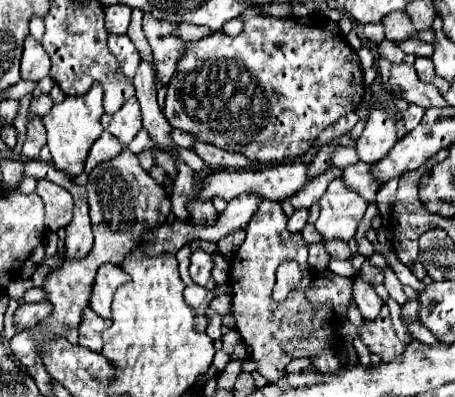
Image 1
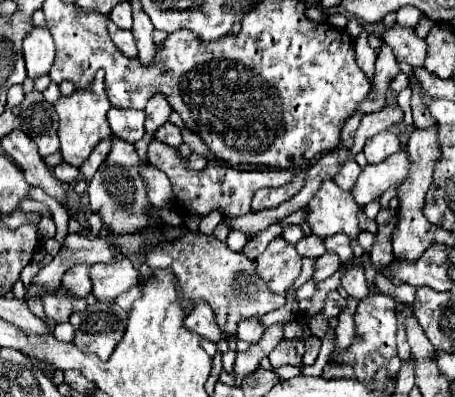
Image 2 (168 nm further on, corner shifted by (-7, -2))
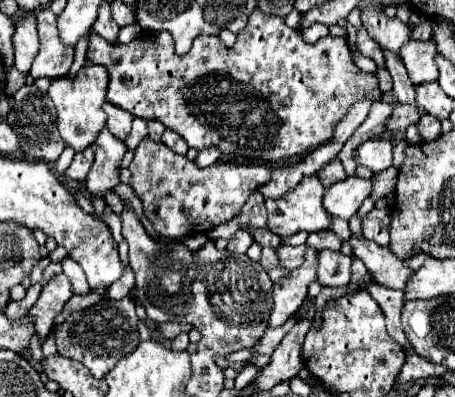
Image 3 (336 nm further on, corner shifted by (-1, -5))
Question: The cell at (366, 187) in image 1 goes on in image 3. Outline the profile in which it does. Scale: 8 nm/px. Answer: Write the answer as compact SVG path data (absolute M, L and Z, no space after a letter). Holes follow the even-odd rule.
M336 157L336 159L332 159L330 163L326 163L326 165L316 173L316 177L322 181L324 187L328 187L328 185L334 185L334 183L338 183L338 181L344 181L344 179L346 179L346 171L344 171L340 159Z

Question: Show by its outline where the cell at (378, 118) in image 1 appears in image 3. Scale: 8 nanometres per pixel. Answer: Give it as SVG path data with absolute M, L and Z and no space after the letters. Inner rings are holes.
M368 139L354 151L354 161L380 173L392 165L392 143L386 139Z

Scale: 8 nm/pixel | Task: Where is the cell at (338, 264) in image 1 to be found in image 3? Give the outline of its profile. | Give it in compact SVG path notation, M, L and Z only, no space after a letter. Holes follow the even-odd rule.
M306 247L306 257L304 263L294 269L290 275L280 277L274 287L272 287L272 299L274 299L274 311L270 317L270 327L280 327L284 325L290 315L302 305L308 285L316 279L314 269L316 269L316 249Z

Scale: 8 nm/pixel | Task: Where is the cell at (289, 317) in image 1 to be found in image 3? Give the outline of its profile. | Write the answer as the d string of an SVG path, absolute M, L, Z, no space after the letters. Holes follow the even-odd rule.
M262 249L262 259L260 259L260 265L270 271L272 267L278 267L278 257L276 257L276 251L274 249Z

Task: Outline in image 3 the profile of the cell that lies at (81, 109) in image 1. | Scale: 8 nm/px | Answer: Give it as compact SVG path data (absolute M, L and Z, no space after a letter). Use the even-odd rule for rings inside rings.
M84 63L84 67L74 77L66 75L52 79L48 95L52 97L58 111L58 131L64 137L66 145L74 147L76 153L92 145L94 137L98 137L98 133L106 125L106 113L102 111L102 103L106 101L106 89L108 89L108 71L102 65Z

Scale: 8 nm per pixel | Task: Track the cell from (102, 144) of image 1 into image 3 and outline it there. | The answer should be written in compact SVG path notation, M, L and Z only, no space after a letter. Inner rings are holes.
M86 147L84 151L76 153L72 165L66 169L64 175L70 177L70 179L76 179L76 181L84 181L86 175L88 175L88 171L90 171L90 165L94 161L94 153L92 151L94 151L92 147Z

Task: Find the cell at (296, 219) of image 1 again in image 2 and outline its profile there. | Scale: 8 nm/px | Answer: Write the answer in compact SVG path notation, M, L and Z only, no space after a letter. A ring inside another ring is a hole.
M286 226L284 232L282 232L282 238L286 238L286 242L290 242L290 244L300 242L302 236L304 236L304 232L302 232L300 226Z

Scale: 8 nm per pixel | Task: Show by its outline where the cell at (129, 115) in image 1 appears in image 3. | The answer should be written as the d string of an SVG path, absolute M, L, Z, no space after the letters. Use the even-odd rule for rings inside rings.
M108 101L102 105L102 109L104 109L106 115L108 115L106 125L108 125L110 133L112 133L114 137L118 137L120 141L124 141L124 139L128 137L130 129L132 129L134 115L128 113L128 111L124 111L124 109L120 109L120 107L116 107L116 105L112 105L112 103L108 103Z

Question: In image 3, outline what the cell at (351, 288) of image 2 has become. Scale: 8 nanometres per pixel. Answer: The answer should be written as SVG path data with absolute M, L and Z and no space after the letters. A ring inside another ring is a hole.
M318 251L318 269L316 277L322 285L342 287L350 283L350 257L340 251Z

